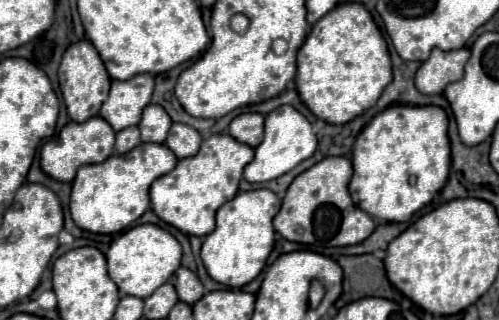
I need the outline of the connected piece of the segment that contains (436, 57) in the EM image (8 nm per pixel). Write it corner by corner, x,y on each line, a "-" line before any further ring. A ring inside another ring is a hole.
466,47
454,51
432,51
428,61
424,61
416,71
416,89
426,95
442,93
448,83
462,79
468,57
470,51

